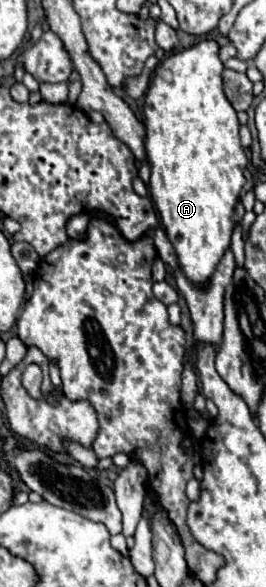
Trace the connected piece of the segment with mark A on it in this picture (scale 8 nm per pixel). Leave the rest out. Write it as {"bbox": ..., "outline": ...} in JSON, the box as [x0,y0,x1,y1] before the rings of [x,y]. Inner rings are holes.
{"bbox":[144,39,248,285],"outline":[[[206,39],[184,51],[172,53],[154,69],[154,77],[150,79],[144,101],[146,155],[152,169],[148,189],[166,227],[166,235],[178,253],[178,263],[184,275],[196,285],[208,281],[220,257],[230,247],[230,237],[234,229],[232,213],[238,201],[238,193],[246,181],[242,171],[248,165],[248,157],[240,145],[240,125],[236,111],[222,89],[224,65],[218,53],[220,45],[214,39]]]}

